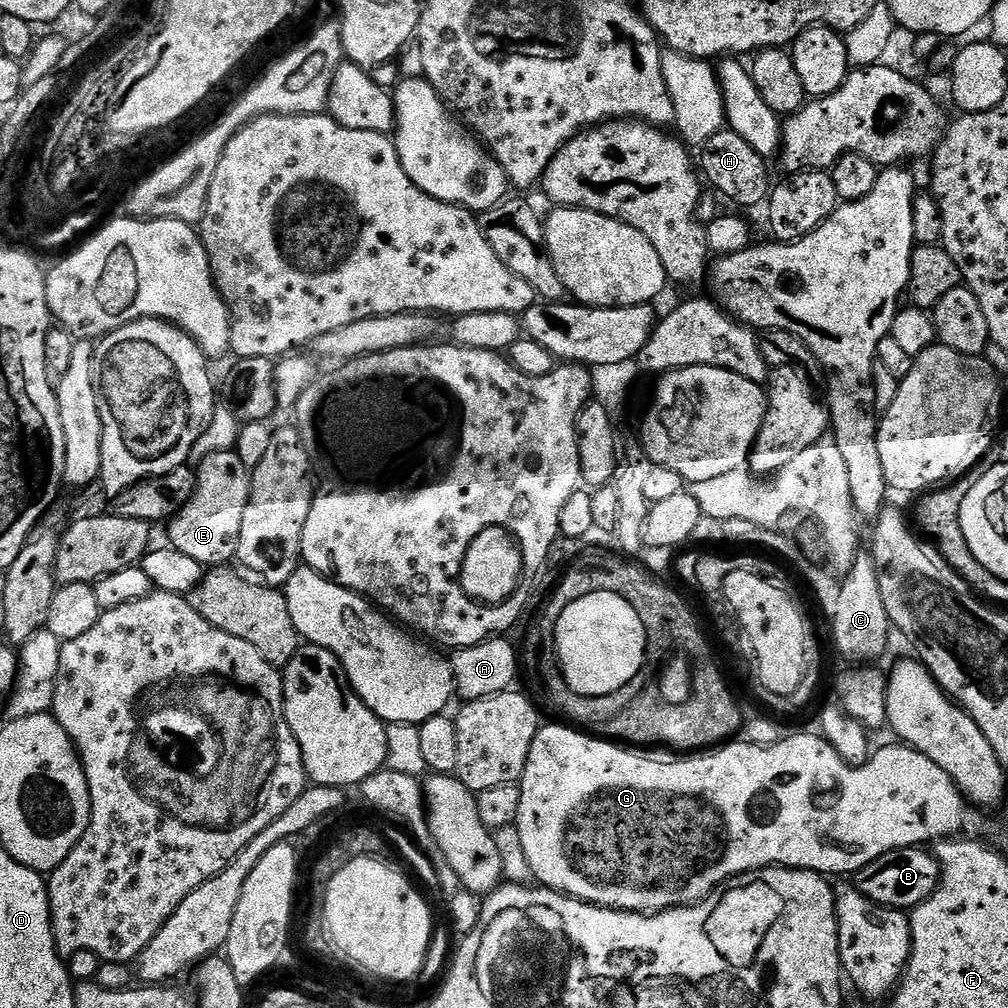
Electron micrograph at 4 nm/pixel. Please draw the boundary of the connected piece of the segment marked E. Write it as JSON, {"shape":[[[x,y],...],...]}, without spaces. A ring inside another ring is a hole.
{"shape":[[[231,451],[217,452],[203,457],[204,473],[198,476],[196,491],[184,507],[167,521],[168,540],[171,547],[194,558],[205,566],[224,566],[236,560],[236,547],[242,530],[242,514],[246,514],[252,493],[252,474],[247,467],[235,466]]]}

